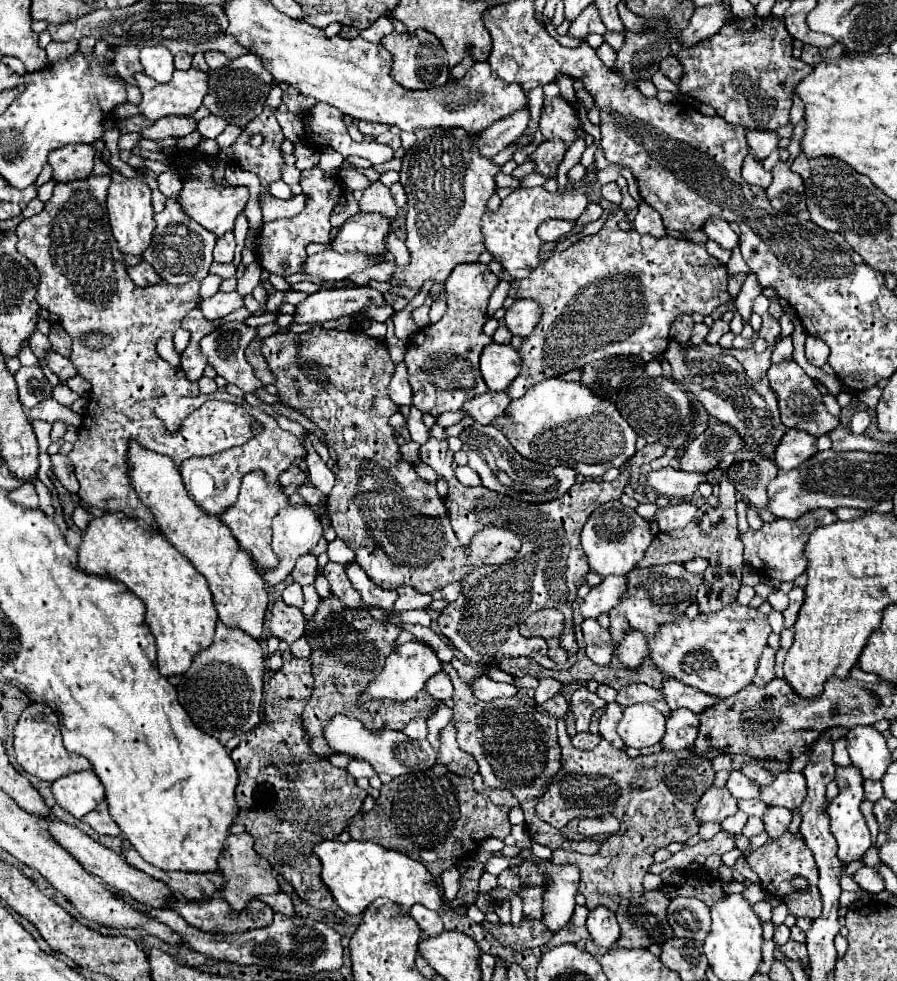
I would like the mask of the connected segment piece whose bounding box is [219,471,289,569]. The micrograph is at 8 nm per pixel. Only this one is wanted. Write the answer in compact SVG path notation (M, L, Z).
M253 471L243 477L237 503L219 515L221 521L231 529L233 537L239 541L241 549L253 557L259 569L275 569L279 563L275 551L271 549L271 519L277 515L279 509L287 507L287 503L289 503L289 497L281 493L281 487L277 483L269 485L263 479L263 473Z

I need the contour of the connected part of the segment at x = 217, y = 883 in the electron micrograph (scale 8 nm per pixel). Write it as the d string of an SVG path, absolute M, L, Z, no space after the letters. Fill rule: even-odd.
M133 847L123 849L123 857L133 867L145 871L153 879L163 881L175 897L183 897L183 899L189 899L189 901L209 899L223 885L223 877L219 873L185 873L185 871L157 869L157 867L149 865L147 861L143 861L141 855Z

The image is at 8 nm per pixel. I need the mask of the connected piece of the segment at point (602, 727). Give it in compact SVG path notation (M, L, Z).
M613 701L613 703L607 703L605 705L605 711L603 711L601 719L599 719L599 735L605 741L609 741L613 747L617 747L617 749L623 749L625 747L625 743L621 741L621 737L615 731L615 725L621 719L621 713L623 713L623 707Z

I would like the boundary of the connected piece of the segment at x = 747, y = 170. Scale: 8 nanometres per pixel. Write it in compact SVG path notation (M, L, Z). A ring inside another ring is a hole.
M749 153L749 155L745 157L745 161L743 161L743 177L745 177L745 181L749 181L751 185L759 185L759 187L763 187L763 189L767 189L769 183L771 183L771 173L765 171L763 165L761 165L761 161L757 161L751 153Z

